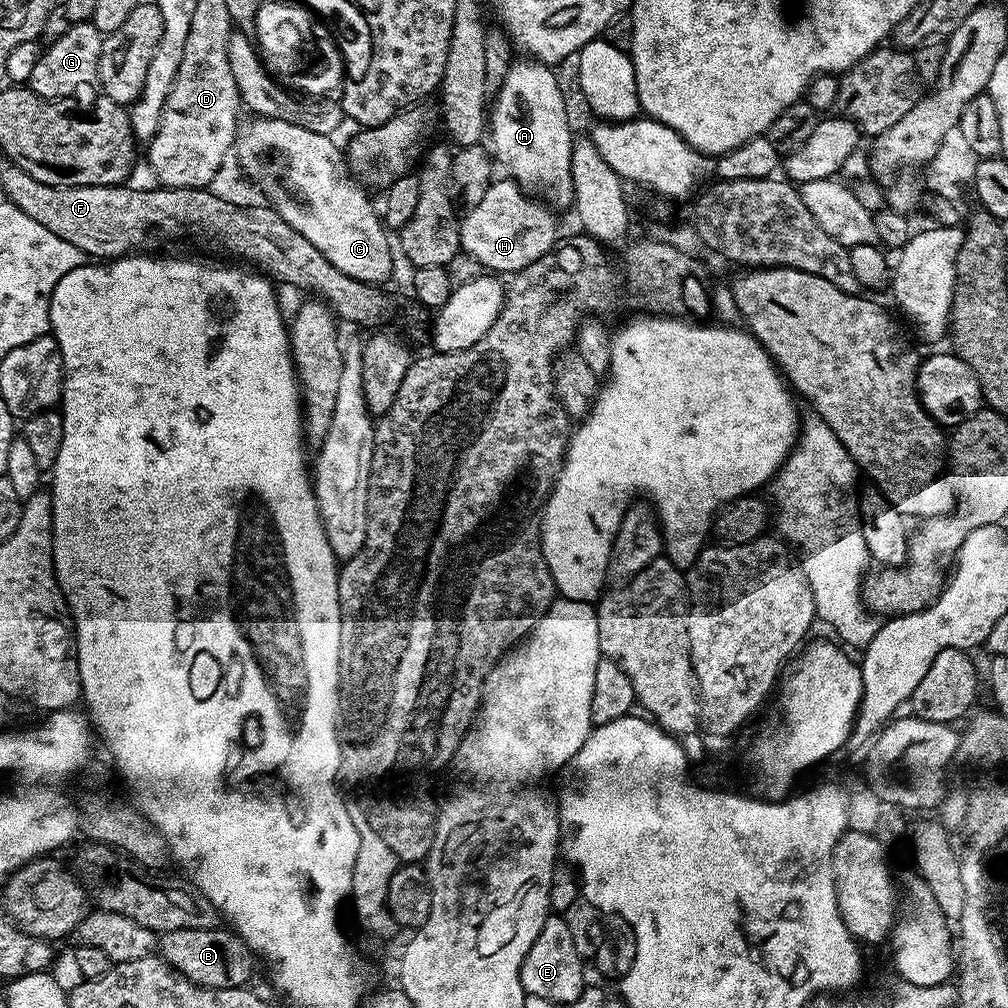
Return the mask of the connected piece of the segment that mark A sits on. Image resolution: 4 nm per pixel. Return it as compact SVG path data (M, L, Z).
M520 58L510 64L509 73L490 104L490 148L495 163L499 167L501 164L521 188L539 194L559 210L567 204L569 207L574 200L570 170L574 131L568 125L568 108L552 72L555 71L549 65L531 58Z

